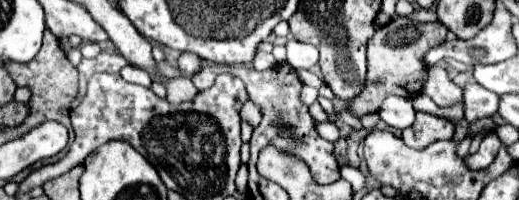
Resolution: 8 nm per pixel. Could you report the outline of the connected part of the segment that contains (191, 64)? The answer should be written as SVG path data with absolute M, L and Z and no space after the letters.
M186 51L186 53L182 53L182 55L178 57L178 69L180 69L186 77L192 77L194 73L198 73L200 67L202 67L202 59L200 59L196 53Z

